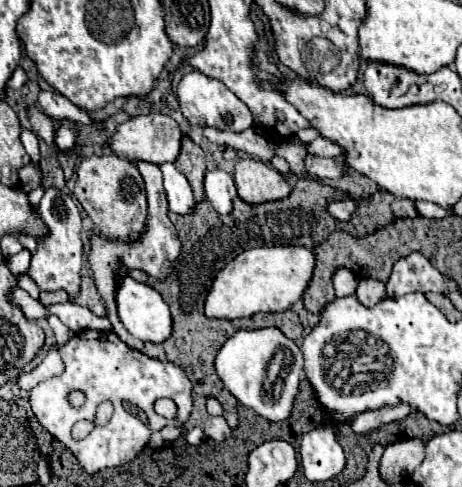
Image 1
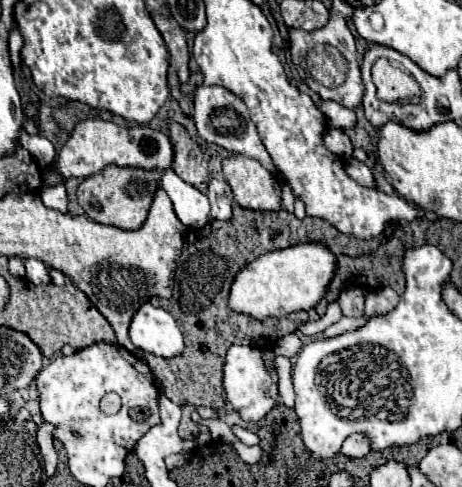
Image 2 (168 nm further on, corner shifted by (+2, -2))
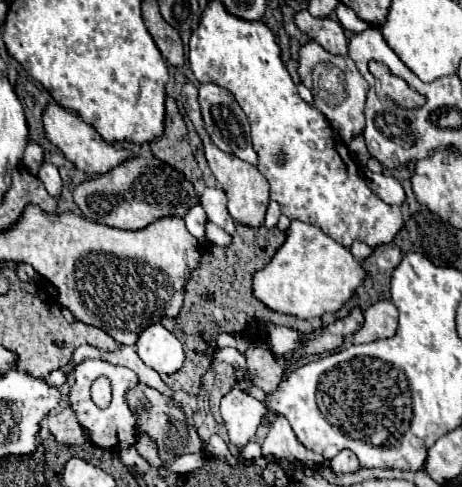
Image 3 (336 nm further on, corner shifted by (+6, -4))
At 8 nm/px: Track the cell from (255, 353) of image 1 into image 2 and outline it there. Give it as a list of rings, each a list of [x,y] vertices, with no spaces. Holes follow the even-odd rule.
[[[232,345],[226,355],[224,365],[224,391],[230,405],[238,411],[238,415],[248,423],[260,423],[276,405],[278,397],[278,375],[276,371],[268,371],[260,349],[248,345]]]

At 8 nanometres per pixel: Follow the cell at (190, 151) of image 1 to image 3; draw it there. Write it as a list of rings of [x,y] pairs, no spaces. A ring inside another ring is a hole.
[[[172,97],[166,99],[166,119],[164,119],[164,133],[162,137],[150,141],[150,149],[154,157],[166,161],[170,167],[178,169],[188,181],[196,183],[202,179],[198,163],[194,159],[192,147],[186,137],[186,125],[182,115],[178,113],[176,101]]]

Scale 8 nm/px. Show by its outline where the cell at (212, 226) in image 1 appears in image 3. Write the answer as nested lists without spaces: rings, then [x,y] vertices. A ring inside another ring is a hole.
[[[236,223],[236,233],[232,237],[232,243],[224,249],[220,247],[200,247],[200,265],[192,271],[192,277],[186,285],[184,291],[184,305],[178,313],[178,317],[170,319],[164,317],[160,323],[170,329],[184,345],[186,351],[186,361],[184,367],[178,373],[172,373],[166,377],[166,385],[174,391],[186,391],[188,395],[198,395],[200,393],[200,377],[210,369],[214,363],[214,355],[218,353],[216,337],[220,333],[232,333],[232,335],[244,335],[252,337],[252,319],[262,319],[272,325],[286,325],[302,335],[310,337],[322,329],[322,321],[318,317],[300,321],[298,317],[292,315],[282,315],[274,313],[268,307],[264,307],[260,301],[252,297],[252,275],[262,269],[264,265],[270,263],[274,253],[280,249],[280,245],[286,241],[288,231],[280,231],[278,227],[248,227]],[[222,251],[222,259],[220,259]],[[234,251],[234,253],[232,253]],[[232,255],[236,255],[238,261],[232,261]]]

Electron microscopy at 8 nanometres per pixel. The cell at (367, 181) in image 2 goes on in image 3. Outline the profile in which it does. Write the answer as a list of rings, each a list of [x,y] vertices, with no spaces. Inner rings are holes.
[[[364,169],[362,175],[366,177],[366,185],[370,185],[370,189],[374,189],[374,193],[388,205],[400,205],[404,201],[404,189],[394,177],[384,177],[382,173],[372,173],[370,169]]]

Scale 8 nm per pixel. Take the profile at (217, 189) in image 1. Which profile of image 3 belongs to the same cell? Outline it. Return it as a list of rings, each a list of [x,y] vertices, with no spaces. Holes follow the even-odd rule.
[[[206,187],[204,193],[200,195],[200,205],[204,207],[208,221],[212,221],[214,225],[222,227],[228,233],[234,233],[234,219],[230,217],[228,209],[226,209],[226,193],[218,187]]]

